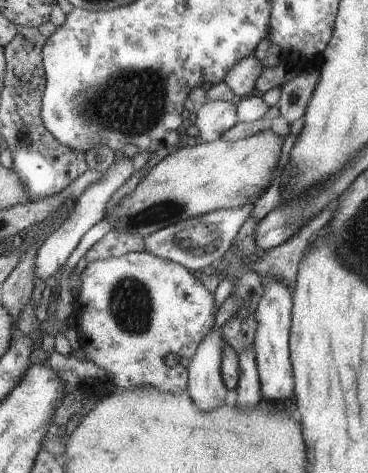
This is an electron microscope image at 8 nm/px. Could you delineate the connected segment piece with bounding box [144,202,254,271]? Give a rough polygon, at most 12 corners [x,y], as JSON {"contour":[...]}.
{"contour":[[254,204],[182,220],[144,251],[200,271],[223,261]]}

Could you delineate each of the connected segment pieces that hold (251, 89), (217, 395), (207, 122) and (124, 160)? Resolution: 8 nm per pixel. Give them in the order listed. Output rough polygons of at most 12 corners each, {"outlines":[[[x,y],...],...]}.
{"outlines":[[[254,55],[228,70],[224,82],[240,98],[256,93],[264,69]],[[222,330],[206,334],[187,367],[188,396],[212,412],[225,403]],[[208,101],[193,110],[193,129],[205,140],[236,126],[228,101]],[[119,156],[36,252],[36,282],[64,266],[133,173]]]}

